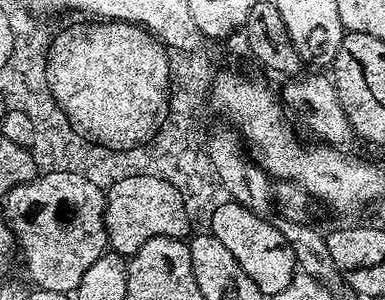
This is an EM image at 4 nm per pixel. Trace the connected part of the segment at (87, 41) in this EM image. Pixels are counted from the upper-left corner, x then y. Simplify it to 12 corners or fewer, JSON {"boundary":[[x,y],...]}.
{"boundary":[[73,24],[47,82],[80,136],[143,147],[170,53],[139,24]]}

